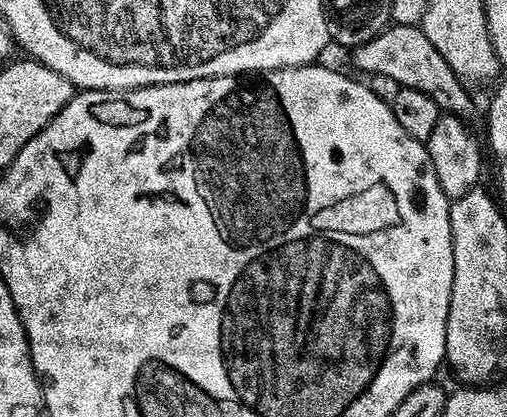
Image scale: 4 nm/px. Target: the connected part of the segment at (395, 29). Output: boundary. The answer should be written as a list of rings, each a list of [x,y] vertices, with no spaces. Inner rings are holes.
[[[391,24],[389,28],[368,38],[363,45],[355,47],[355,67],[363,75],[388,75],[391,79],[396,79],[398,86],[403,89],[424,91],[424,95],[428,95],[428,99],[432,99],[432,103],[436,103],[442,113],[470,119],[474,113],[471,90],[462,83],[447,60],[428,41],[428,36],[421,27]]]

